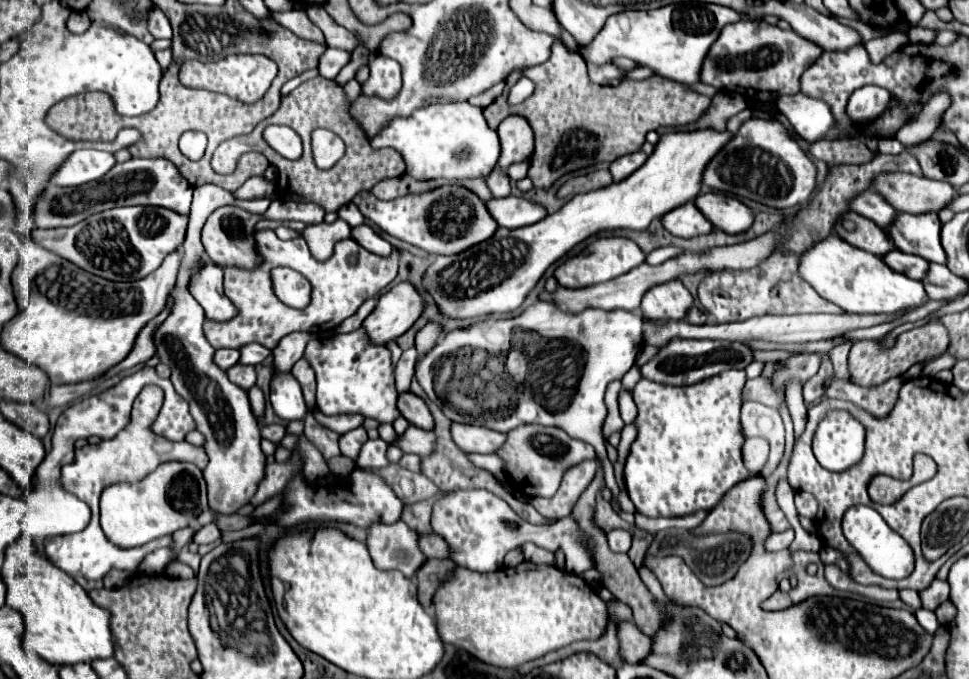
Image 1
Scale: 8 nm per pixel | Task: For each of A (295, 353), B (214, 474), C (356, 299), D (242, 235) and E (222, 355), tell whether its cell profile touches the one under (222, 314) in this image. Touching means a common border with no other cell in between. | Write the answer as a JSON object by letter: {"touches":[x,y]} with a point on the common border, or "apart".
{"A":"apart","B":{"touches":[195,298]},"C":{"touches":[229,299]},"D":{"touches":[214,265]},"E":"apart"}

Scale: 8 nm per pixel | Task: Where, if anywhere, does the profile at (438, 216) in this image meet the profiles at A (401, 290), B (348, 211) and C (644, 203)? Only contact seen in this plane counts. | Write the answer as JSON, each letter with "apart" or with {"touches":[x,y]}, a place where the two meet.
{"A":"apart","B":{"touches":[358,209]},"C":{"touches":[468,247]}}

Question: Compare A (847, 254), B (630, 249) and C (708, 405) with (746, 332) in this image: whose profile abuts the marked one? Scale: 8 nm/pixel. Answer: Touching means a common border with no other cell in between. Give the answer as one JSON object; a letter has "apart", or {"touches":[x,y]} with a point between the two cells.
{"A":{"touches":[868,313]},"B":"apart","C":"apart"}

